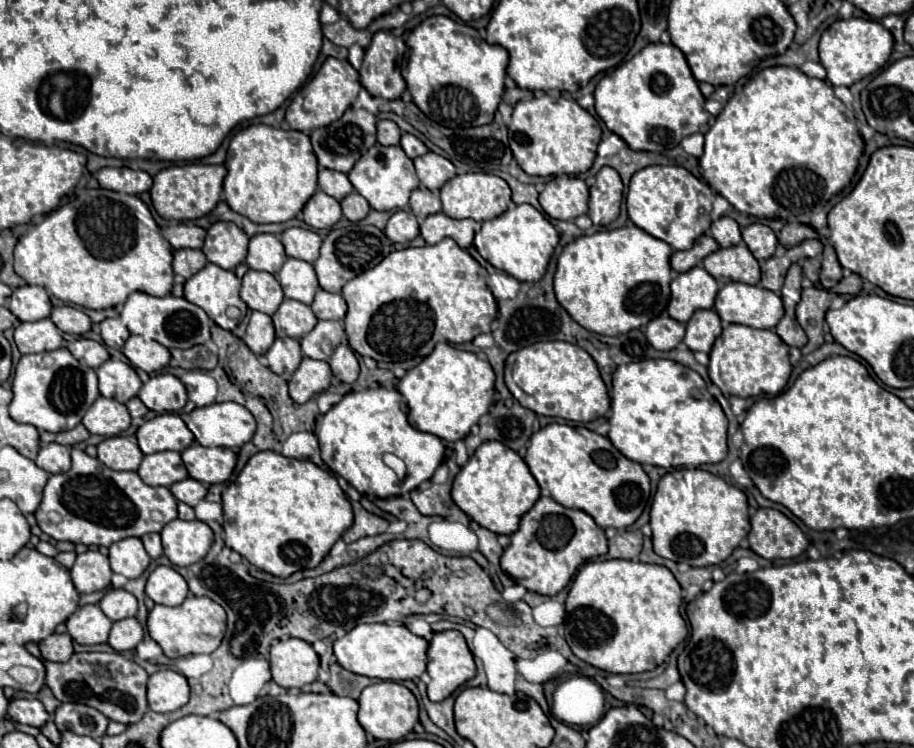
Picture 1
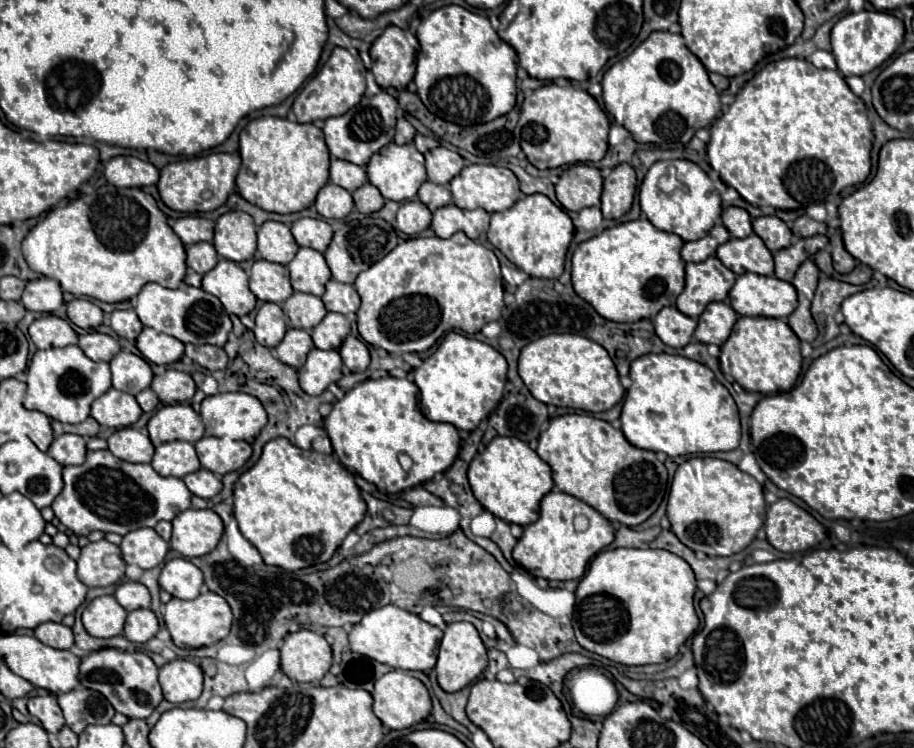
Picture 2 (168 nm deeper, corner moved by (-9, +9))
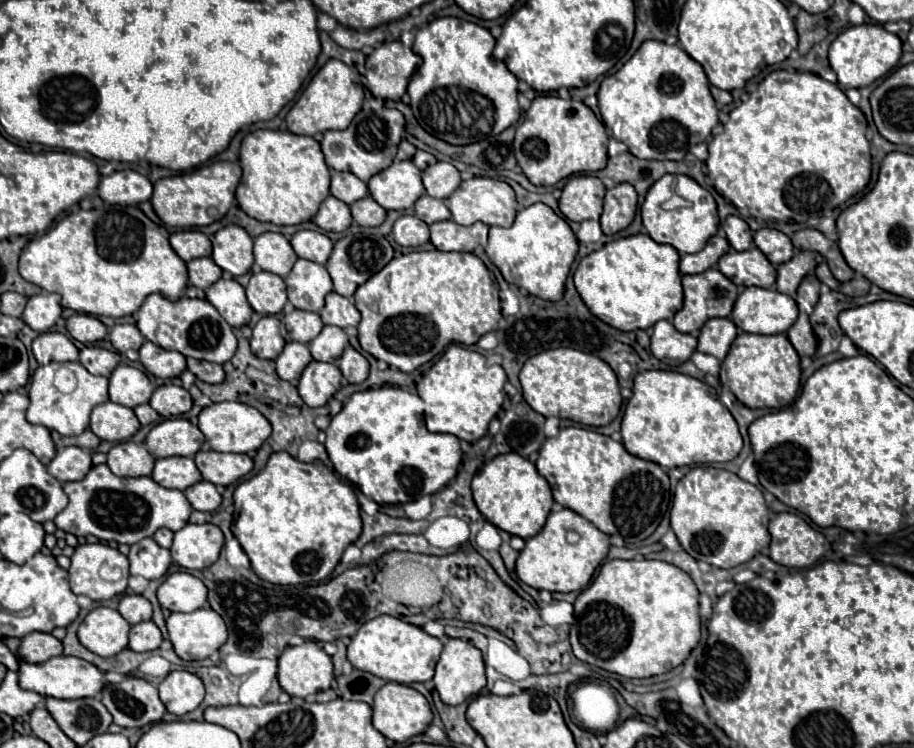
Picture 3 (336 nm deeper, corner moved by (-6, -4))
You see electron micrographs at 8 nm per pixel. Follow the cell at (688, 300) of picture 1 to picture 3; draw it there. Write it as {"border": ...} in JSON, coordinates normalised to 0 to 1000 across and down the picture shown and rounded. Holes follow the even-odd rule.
{"border":[[[775,360],[764,368],[748,368],[746,384],[748,384],[748,410],[740,418],[735,429],[737,437],[746,445],[761,445],[779,424],[796,424],[807,397],[805,381],[799,373],[794,373],[786,360]]]}

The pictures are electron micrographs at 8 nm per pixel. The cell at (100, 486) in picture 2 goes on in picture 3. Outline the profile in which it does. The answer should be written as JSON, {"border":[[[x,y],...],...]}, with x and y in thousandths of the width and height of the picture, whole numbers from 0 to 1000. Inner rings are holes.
{"border":[[[105,622],[88,643],[70,646],[74,662],[74,678],[59,691],[63,707],[83,718],[103,715],[107,723],[127,723],[147,729],[160,718],[166,718],[173,707],[182,705],[195,710],[206,699],[210,675],[199,656],[182,654],[166,638],[127,638],[116,622]]]}

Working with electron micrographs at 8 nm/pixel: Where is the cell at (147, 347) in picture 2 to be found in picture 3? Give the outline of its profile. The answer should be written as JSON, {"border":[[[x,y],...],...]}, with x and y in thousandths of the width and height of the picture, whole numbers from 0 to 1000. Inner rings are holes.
{"border":[[[164,456],[153,464],[153,485],[162,499],[175,507],[195,504],[204,493],[204,477],[195,469],[182,469]]]}

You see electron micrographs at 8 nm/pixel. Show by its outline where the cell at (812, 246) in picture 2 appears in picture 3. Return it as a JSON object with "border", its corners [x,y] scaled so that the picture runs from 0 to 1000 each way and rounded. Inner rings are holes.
{"border":[[[871,336],[871,341],[858,354],[851,354],[849,362],[849,386],[853,392],[860,392],[864,397],[869,397],[875,376],[880,373],[880,368],[884,368],[893,354],[895,354],[895,338],[888,336]]]}

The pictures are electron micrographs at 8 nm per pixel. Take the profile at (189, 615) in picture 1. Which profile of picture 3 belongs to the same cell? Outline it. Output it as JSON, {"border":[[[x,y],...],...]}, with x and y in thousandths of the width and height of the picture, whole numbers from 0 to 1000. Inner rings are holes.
{"border":[[[230,811],[210,820],[188,820],[182,828],[184,854],[201,884],[225,881],[249,854],[245,828]]]}

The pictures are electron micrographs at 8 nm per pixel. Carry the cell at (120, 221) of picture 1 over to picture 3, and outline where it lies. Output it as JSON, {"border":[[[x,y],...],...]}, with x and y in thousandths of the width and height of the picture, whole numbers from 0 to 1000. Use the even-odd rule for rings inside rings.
{"border":[[[116,274],[112,279],[85,282],[72,287],[46,317],[35,320],[22,341],[22,368],[57,392],[66,392],[68,410],[77,410],[85,418],[96,421],[116,421],[116,424],[136,424],[151,416],[155,402],[164,392],[173,392],[186,402],[193,402],[206,378],[206,365],[201,349],[193,344],[193,336],[186,330],[184,320],[175,311],[173,301],[166,298],[153,277],[133,277]]]}

